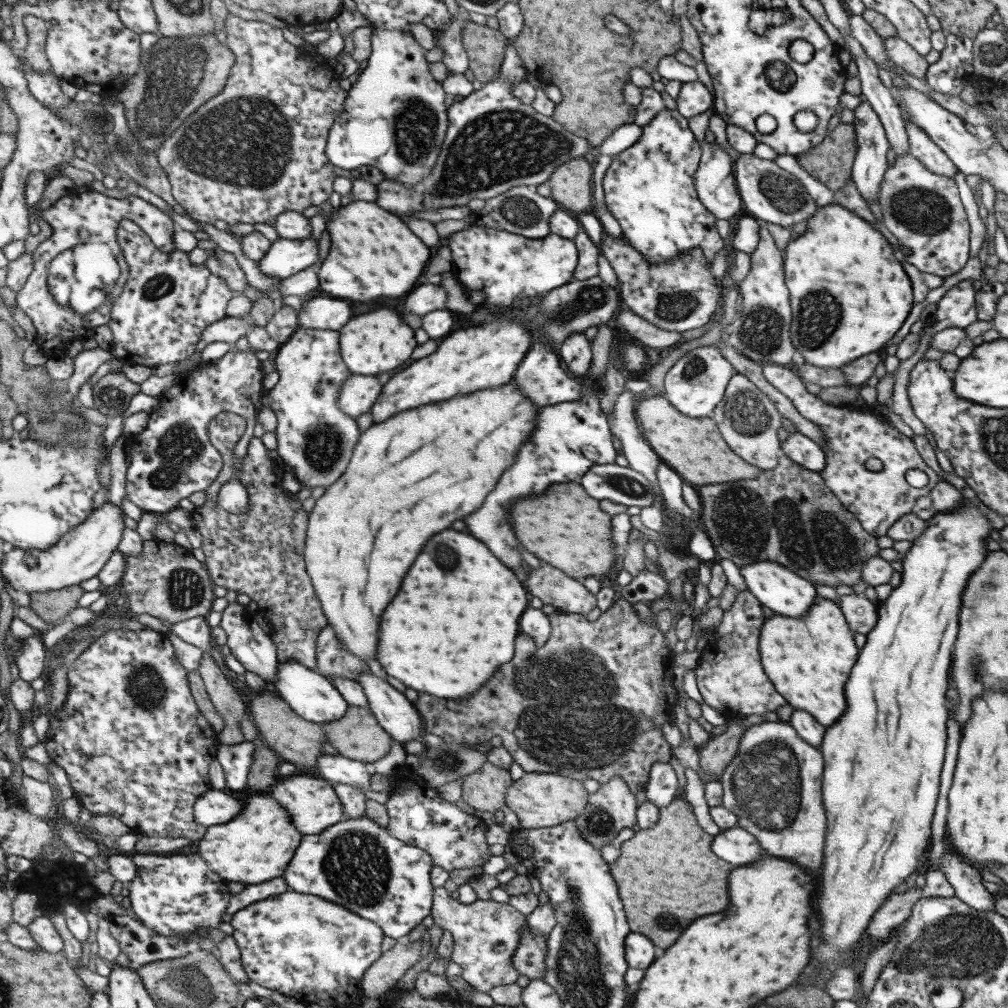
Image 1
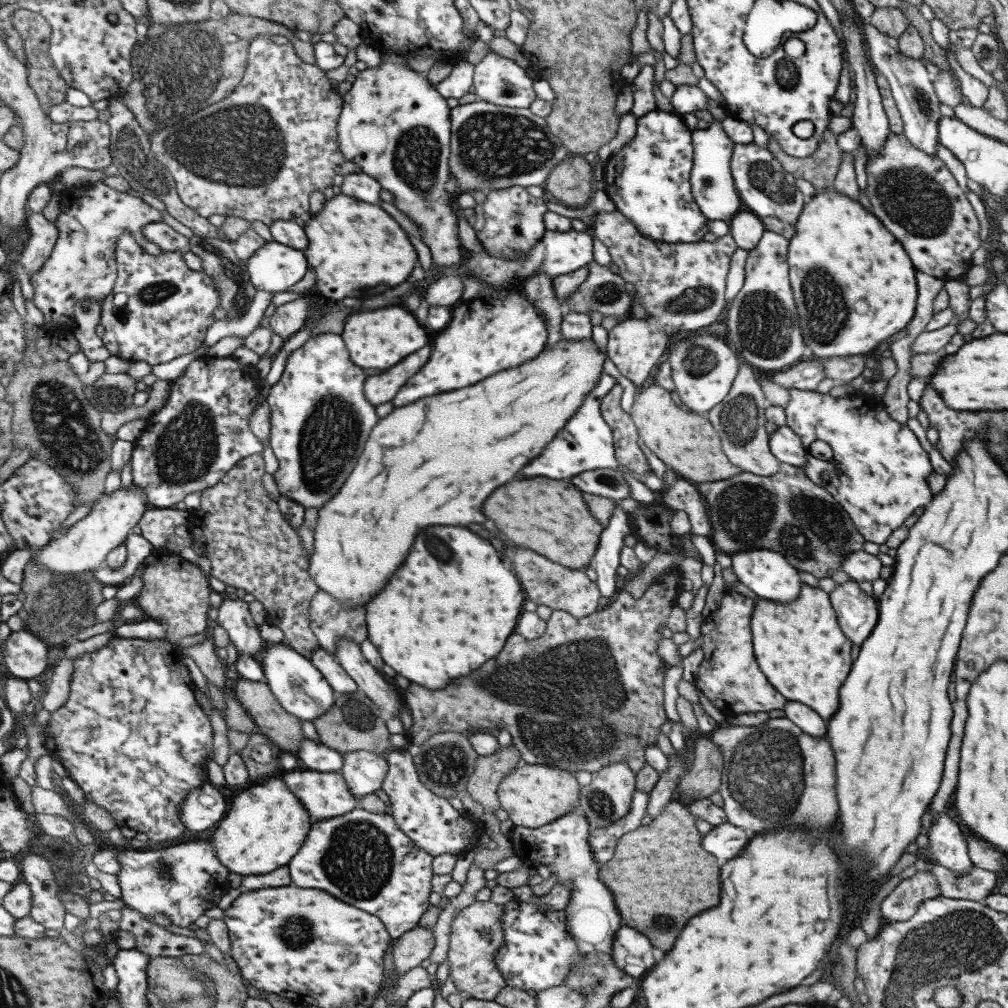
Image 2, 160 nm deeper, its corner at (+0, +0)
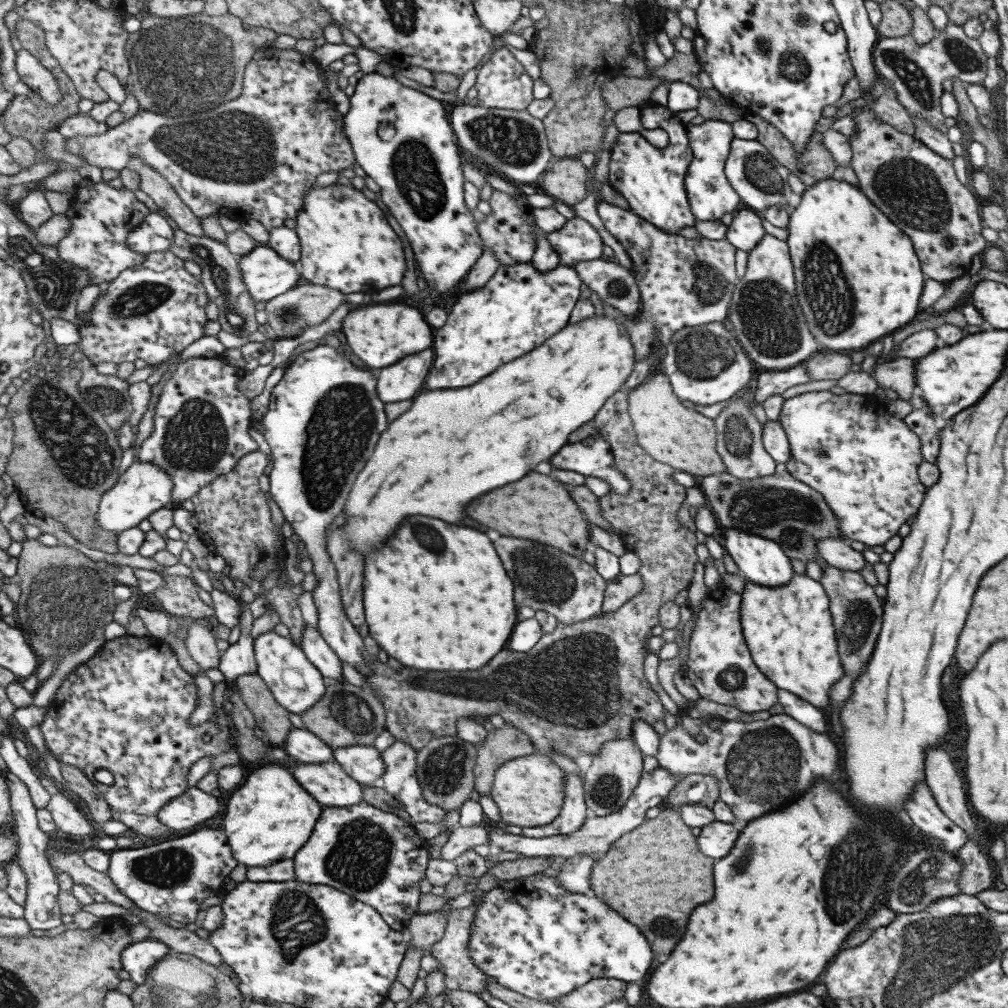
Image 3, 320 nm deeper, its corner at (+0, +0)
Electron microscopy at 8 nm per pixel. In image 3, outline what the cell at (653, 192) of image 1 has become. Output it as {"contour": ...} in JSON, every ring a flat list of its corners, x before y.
{"contour":[[651,103,650,105,639,108,639,118,642,128,653,130,661,128,668,134,668,143,663,148,657,148,651,145,638,132,618,133,615,141,610,147,610,159,608,163,609,173,607,182,616,192,621,194,627,201,630,210,641,220,657,227,660,231,675,234,684,226,695,225,695,219,690,213,686,192,684,189,684,176,690,163,692,152,688,145,686,137,686,127,678,118,677,113,669,110,665,104,659,105]]}

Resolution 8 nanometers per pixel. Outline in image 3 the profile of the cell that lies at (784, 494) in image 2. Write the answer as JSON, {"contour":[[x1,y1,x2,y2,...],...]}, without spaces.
{"contour":[[777,463,773,474,747,482,727,472,699,477,697,488,701,490,719,526,736,528,772,540,789,559,797,559,804,564,816,562,815,557,819,553,815,544,827,537,843,539,837,519,823,497,803,482,795,480,787,472,785,463]]}

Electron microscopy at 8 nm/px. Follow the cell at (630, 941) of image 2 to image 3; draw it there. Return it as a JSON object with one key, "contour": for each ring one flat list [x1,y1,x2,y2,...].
{"contour":[[537,873,515,880,496,880,495,886,491,890,485,891,475,905,477,910,475,910,475,918,473,918,473,923,471,923,471,934,469,934,469,941,467,942,467,951,469,951,469,958,473,961,473,965,485,973,487,977,491,978,493,983,522,994,527,998,532,998,533,1000,541,1000,543,1002,557,1001,562,996,569,994,572,990,583,986,583,984,595,978,615,978,616,980,624,981,626,984,634,984,649,972,649,968,651,968,651,956,655,956,651,954,649,944,641,936,641,932,633,924,625,922,611,908,607,910,607,906,601,900,589,898,585,894,570,893,560,887,556,877,547,877,543,873]]}

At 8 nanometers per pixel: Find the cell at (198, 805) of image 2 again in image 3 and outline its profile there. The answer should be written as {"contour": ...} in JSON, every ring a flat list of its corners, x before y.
{"contour":[[187,787,183,794,169,800,156,812,156,820,171,830,189,830,213,818,219,810,217,798,197,787]]}

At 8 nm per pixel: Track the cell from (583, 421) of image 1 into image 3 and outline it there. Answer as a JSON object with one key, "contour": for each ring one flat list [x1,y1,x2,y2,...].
{"contour":[[599,433,588,434,579,443,563,444,551,458,551,466,600,478,609,485,611,492,625,496,629,492,629,482,615,469,613,455,609,443]]}

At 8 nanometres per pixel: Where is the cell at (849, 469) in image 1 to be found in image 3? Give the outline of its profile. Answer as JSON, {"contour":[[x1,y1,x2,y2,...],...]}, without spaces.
{"contour":[[823,390,809,391,785,399,782,402,780,415,778,416,778,424,781,425,781,429,785,432,787,441,789,442,790,458,787,460,787,463,785,463,787,472,795,478,795,480,803,482,803,484,815,490,821,495,821,497,823,497,825,504,827,504,837,519,840,536,842,536,844,540,847,542,855,540,855,542,861,542,861,544,865,544,868,547,881,546,886,540,897,535,899,527,910,521,917,512,923,496,925,496,926,490,926,487,919,483,916,473,918,465,923,462,921,459,920,442,918,437,913,434,913,432,909,431,909,428,905,426,902,420,890,416,885,410,885,403,876,400,871,393,864,395,843,393,837,395,830,391]]}

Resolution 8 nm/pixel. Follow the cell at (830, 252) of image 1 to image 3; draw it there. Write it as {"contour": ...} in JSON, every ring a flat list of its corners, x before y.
{"contour":[[831,177,806,187,802,192,799,204,790,208,786,229,788,234,786,243,794,274,795,296,804,314,807,328,818,342,820,351,849,354,852,351,866,348,867,344,870,345,873,340,877,340,877,338,881,338,881,336,885,336,885,334,905,326,917,314,917,300,919,300,919,294,921,294,925,278,924,274,919,270,920,262,917,262,918,258,912,242,906,234,903,234,897,228,897,225,891,224,883,216,883,213,870,202,859,187,843,180,832,179]]}

